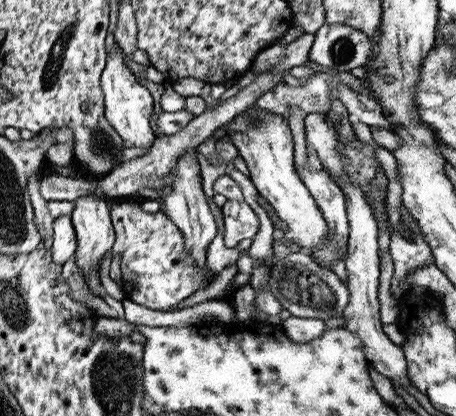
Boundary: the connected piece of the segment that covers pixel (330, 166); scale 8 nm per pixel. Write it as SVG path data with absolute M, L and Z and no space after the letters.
M311 113L305 117L305 135L307 135L307 143L315 149L323 169L327 169L331 173L331 177L335 177L339 181L339 187L343 189L345 197L347 197L347 221L349 221L349 239L347 243L351 245L351 257L345 259L345 269L349 273L349 283L347 283L347 291L349 291L349 303L343 309L343 321L345 321L345 329L353 331L359 335L361 343L365 345L365 355L371 361L371 367L381 373L383 377L387 377L389 381L395 383L397 389L403 389L405 395L409 397L409 389L415 389L407 377L407 359L405 353L399 345L393 345L387 335L381 331L381 317L379 317L379 277L381 277L381 257L379 257L379 229L377 229L377 219L375 219L375 211L371 207L371 203L365 197L363 187L353 181L347 175L347 163L351 163L341 151L341 139L335 133L335 127L331 125L329 119L325 119L321 113Z

